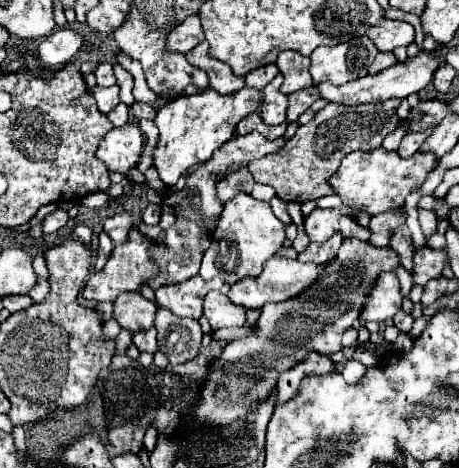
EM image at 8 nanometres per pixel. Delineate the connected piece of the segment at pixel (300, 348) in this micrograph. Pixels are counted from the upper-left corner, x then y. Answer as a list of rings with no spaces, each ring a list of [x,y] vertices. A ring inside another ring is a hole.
[[[355,238],[343,240],[339,258],[333,260],[333,264],[325,264],[321,284],[315,284],[309,292],[303,292],[293,300],[265,304],[255,334],[225,346],[221,358],[213,362],[213,368],[207,374],[201,400],[189,414],[189,420],[197,424],[229,424],[235,418],[245,416],[247,408],[257,406],[263,396],[269,396],[277,384],[277,376],[285,372],[285,368],[297,364],[297,360],[311,350],[319,354],[341,350],[341,334],[351,328],[353,320],[357,320],[361,304],[365,302],[367,290],[373,286],[377,272],[395,272],[397,266],[399,258],[391,248],[375,248]],[[221,398],[227,398],[227,404],[231,406],[221,406]]]

